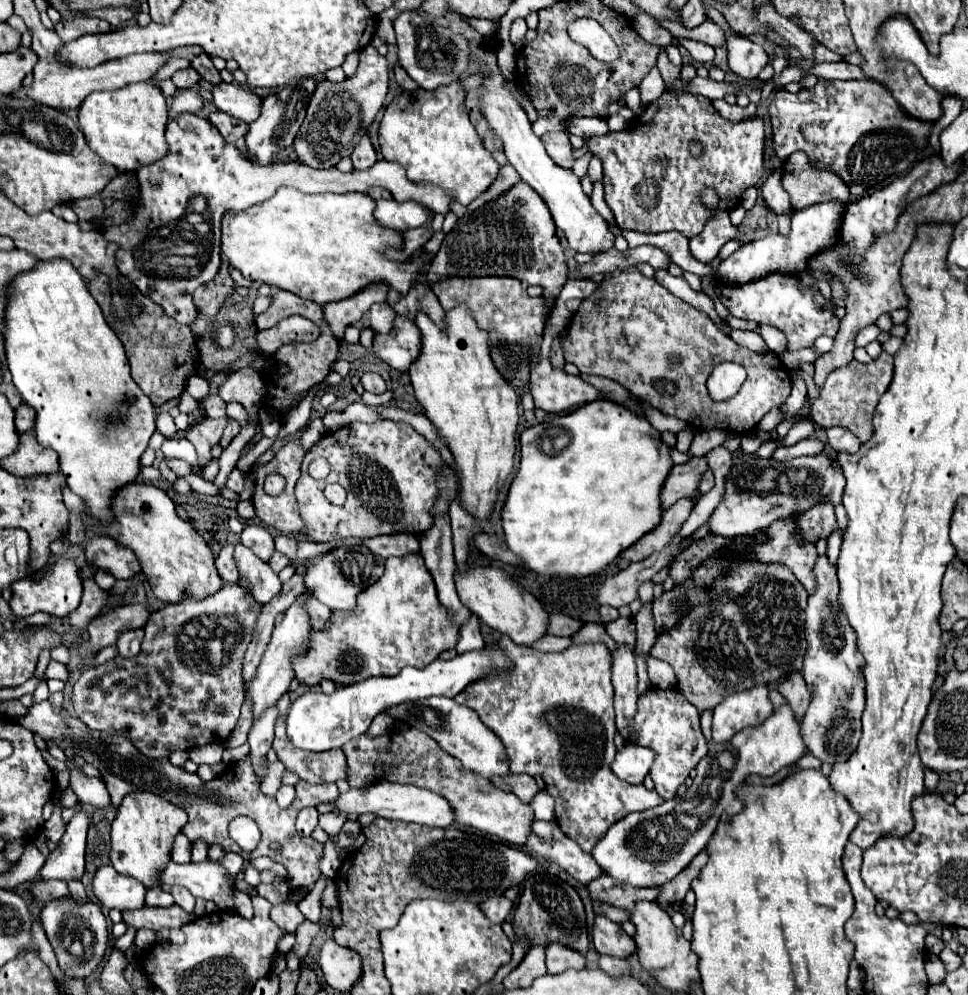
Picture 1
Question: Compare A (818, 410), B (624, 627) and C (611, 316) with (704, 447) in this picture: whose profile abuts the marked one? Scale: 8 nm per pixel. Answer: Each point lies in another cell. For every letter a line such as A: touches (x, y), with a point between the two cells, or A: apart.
A: apart
B: apart
C: touches (714, 428)

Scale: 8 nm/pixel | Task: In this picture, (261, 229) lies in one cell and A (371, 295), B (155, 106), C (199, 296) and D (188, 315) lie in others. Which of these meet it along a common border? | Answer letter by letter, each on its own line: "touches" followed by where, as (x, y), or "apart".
A: touches (357, 292)
B: apart
C: touches (227, 258)
D: touches (271, 197)

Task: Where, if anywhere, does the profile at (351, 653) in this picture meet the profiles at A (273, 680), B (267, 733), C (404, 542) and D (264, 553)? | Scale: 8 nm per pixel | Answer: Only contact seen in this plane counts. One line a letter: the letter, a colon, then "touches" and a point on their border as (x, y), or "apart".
A: touches (300, 655)
B: apart
C: touches (401, 555)
D: apart

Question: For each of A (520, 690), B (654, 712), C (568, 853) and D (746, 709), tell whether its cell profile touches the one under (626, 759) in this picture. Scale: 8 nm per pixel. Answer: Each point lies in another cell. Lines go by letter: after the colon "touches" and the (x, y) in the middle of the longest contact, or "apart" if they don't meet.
A: touches (618, 776)
B: touches (651, 750)
C: apart
D: apart

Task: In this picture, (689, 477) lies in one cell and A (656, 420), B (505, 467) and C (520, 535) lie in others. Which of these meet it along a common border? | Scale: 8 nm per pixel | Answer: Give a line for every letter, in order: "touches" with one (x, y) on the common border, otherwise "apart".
A: apart
B: apart
C: touches (663, 487)

